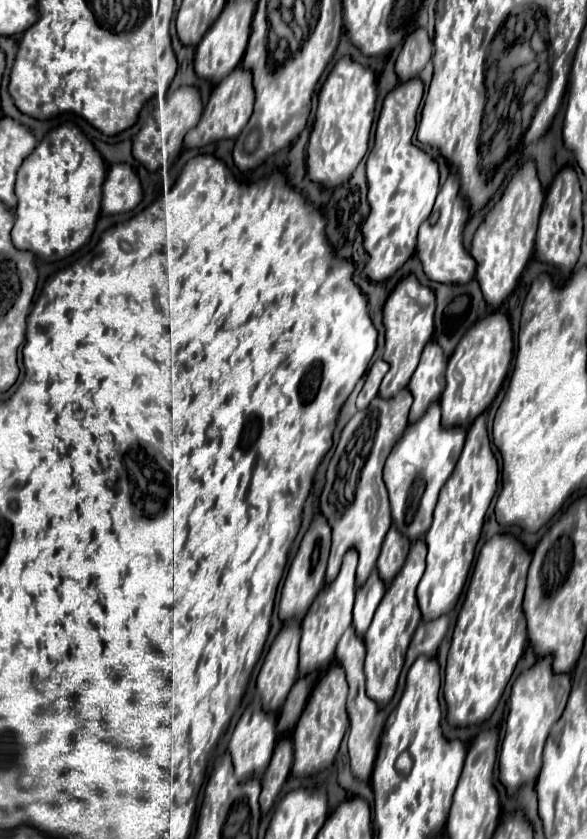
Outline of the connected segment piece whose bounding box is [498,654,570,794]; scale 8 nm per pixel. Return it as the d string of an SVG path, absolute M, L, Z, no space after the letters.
M542 656L536 664L520 674L512 684L510 694L510 712L506 718L506 736L502 742L502 752L498 758L500 764L500 782L508 788L508 794L514 794L524 782L536 780L542 766L542 748L552 724L562 716L570 694L570 674L552 672L552 656Z

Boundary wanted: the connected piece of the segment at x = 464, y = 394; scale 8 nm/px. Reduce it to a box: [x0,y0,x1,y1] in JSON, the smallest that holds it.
[440,310,512,428]

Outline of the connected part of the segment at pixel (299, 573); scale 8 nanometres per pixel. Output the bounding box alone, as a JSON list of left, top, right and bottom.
[280,514,330,620]

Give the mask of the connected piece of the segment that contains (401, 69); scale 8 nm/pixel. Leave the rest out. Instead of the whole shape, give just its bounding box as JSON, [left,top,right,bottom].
[396,28,432,82]

